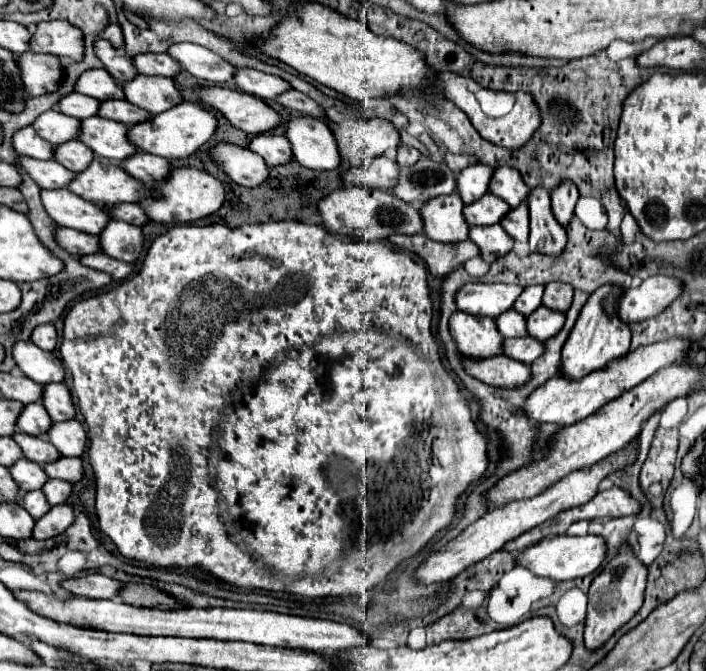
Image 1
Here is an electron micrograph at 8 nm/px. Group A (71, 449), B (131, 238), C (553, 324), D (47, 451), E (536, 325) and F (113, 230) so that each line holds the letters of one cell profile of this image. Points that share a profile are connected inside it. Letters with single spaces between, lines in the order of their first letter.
A
B F
C E
D

